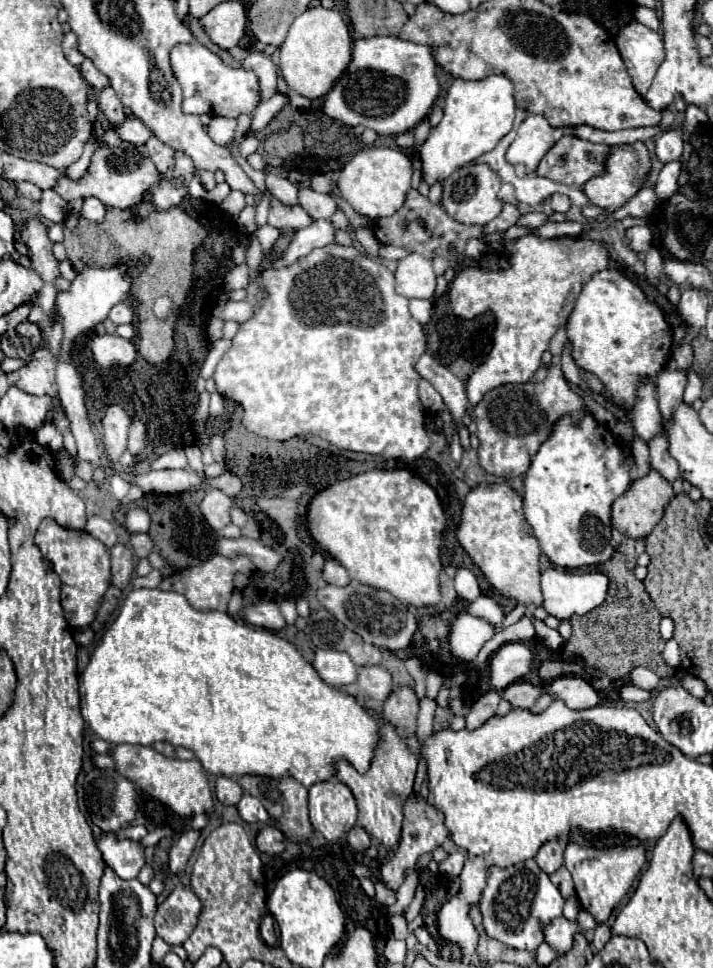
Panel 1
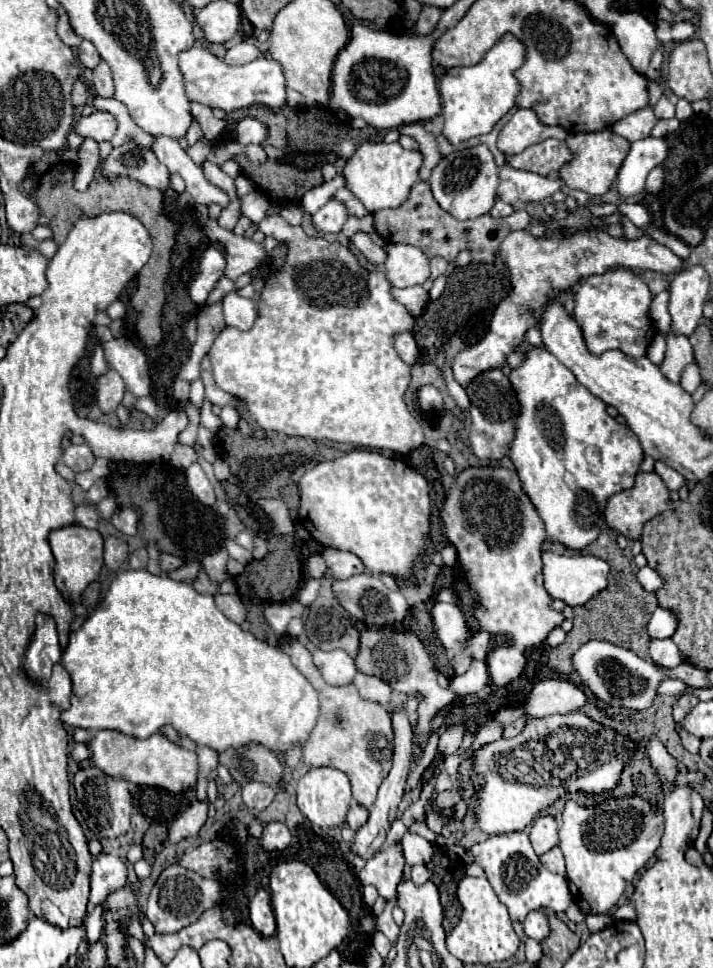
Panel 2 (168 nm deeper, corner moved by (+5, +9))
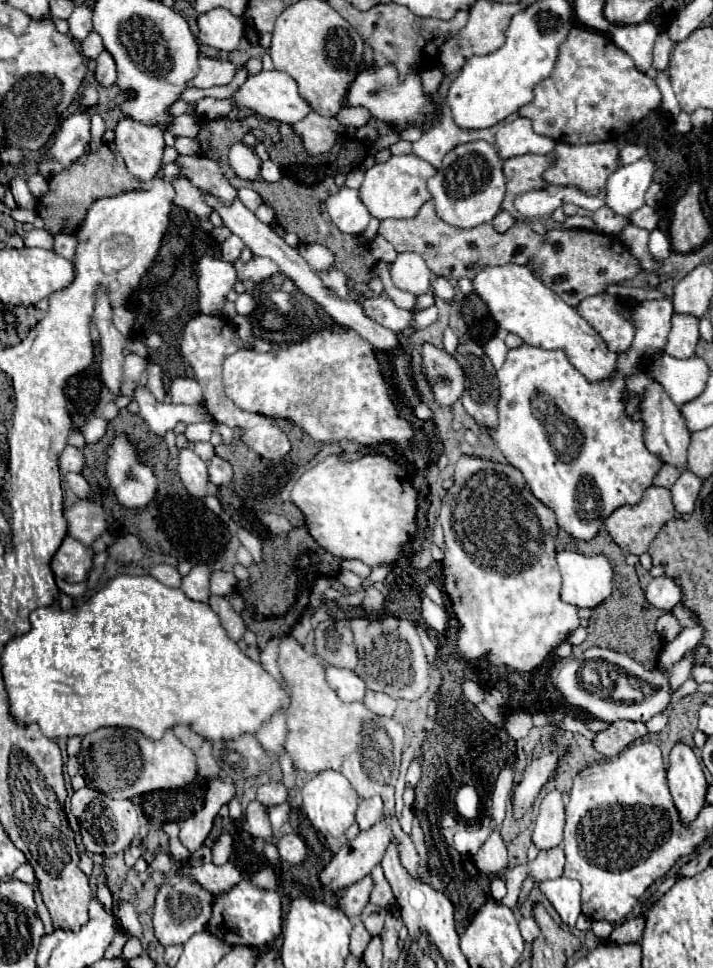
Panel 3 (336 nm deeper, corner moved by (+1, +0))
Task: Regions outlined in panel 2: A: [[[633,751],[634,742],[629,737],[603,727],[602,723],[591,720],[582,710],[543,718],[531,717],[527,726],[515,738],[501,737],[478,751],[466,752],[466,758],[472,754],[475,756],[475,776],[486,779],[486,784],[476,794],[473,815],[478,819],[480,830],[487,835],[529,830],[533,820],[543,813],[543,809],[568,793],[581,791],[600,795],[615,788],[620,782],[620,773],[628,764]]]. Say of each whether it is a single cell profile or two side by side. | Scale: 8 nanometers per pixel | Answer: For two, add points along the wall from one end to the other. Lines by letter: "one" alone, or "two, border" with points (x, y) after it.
A: one

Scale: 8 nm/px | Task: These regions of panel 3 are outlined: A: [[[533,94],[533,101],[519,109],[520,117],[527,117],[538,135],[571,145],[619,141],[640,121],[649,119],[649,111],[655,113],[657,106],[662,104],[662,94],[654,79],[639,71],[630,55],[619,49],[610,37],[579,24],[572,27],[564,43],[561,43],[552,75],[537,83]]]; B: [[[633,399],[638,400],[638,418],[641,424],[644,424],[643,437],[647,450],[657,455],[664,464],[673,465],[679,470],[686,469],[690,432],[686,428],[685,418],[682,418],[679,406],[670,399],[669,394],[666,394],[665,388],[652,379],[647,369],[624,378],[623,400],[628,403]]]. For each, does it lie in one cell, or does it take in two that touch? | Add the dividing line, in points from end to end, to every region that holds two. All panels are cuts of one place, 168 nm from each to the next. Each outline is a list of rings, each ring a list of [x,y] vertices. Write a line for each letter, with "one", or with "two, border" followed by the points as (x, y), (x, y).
A: one
B: one

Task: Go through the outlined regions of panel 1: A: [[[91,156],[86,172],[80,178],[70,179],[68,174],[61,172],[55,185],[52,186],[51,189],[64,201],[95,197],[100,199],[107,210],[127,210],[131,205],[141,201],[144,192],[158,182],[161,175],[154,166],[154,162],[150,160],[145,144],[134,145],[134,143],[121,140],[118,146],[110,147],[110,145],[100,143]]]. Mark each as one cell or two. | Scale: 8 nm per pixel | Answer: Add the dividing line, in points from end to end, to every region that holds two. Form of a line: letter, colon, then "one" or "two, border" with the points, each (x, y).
A: one

